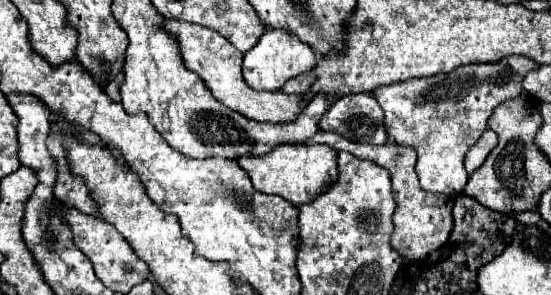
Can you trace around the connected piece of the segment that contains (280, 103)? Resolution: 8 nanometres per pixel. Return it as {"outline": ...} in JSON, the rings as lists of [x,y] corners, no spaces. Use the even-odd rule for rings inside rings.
{"outline":[[[166,20],[164,28],[178,38],[186,68],[196,72],[206,82],[210,92],[230,110],[234,110],[238,114],[244,114],[246,118],[256,120],[256,122],[280,124],[280,122],[294,122],[298,118],[298,112],[302,112],[306,108],[302,96],[298,96],[298,94],[252,90],[242,78],[242,70],[240,70],[242,54],[218,32],[214,32],[210,28],[204,28],[204,26],[198,26],[198,24],[180,22],[180,20]]]}

